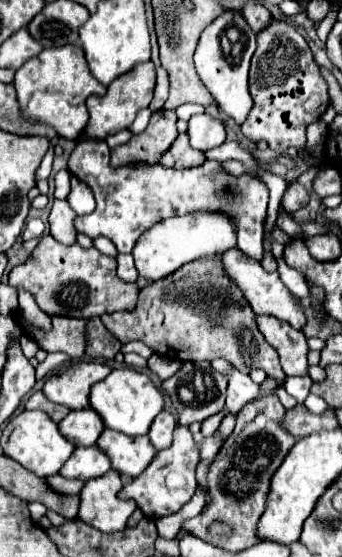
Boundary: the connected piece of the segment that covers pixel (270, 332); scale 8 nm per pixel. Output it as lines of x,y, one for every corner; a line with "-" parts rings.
257,317
259,331
263,337
277,349
283,371
287,377
291,375
307,375
307,339
303,331
289,329
287,323
275,321
273,317

